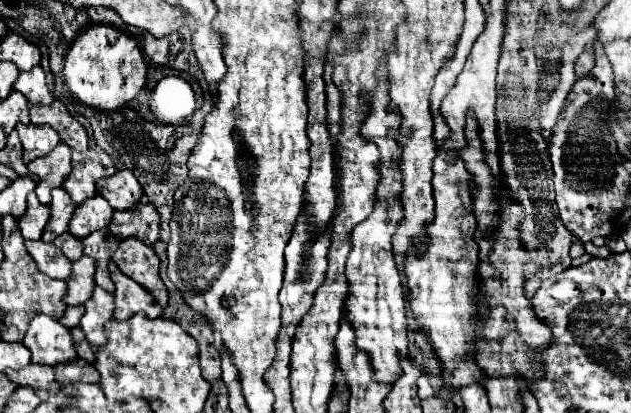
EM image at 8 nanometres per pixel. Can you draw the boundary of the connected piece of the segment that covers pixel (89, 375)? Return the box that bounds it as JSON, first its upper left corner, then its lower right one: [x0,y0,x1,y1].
[78,362,100,384]

